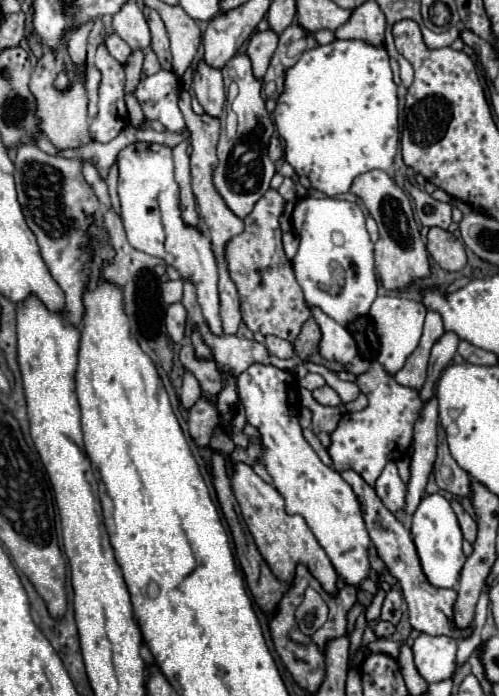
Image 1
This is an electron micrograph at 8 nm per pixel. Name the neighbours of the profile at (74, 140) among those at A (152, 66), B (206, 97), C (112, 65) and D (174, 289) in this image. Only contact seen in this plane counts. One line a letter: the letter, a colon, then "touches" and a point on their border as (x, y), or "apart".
A: apart
B: apart
C: touches (89, 130)
D: apart

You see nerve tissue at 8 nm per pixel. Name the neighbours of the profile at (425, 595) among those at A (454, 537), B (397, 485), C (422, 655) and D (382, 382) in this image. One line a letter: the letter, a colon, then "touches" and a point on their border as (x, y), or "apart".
A: touches (422, 566)
B: touches (382, 501)
C: touches (439, 635)
D: touches (359, 474)

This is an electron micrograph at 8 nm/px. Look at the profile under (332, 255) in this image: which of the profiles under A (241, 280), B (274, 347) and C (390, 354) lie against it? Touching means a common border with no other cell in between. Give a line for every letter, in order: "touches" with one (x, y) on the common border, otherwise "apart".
A: touches (298, 284)
B: apart
C: touches (372, 304)

